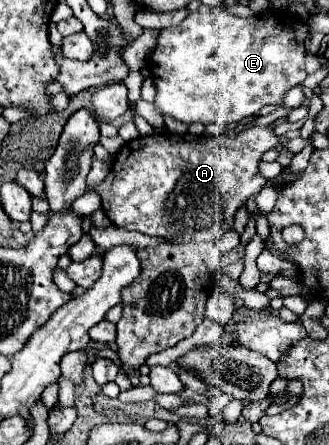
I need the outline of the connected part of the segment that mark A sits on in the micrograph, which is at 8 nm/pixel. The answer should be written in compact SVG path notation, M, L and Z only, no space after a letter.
M269 126L245 128L235 138L229 136L195 136L195 134L151 134L127 142L117 154L109 176L99 184L103 212L107 218L125 230L137 230L147 236L171 238L177 244L183 242L219 242L221 234L233 226L237 208L247 202L249 196L259 194L267 182L259 174L259 162L263 152L277 148L279 138Z

